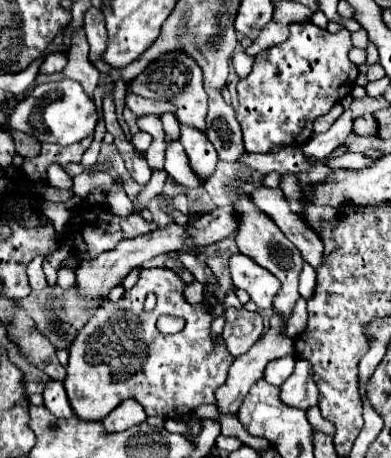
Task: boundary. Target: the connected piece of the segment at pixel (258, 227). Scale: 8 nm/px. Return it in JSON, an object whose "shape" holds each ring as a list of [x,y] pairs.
{"shape":[[[231,192],[231,202],[239,210],[239,228],[237,228],[237,238],[235,238],[239,244],[239,250],[245,256],[249,256],[251,260],[255,260],[259,266],[267,268],[281,282],[281,288],[273,300],[273,310],[275,310],[275,314],[279,314],[281,324],[287,326],[287,320],[291,318],[293,306],[299,298],[297,284],[299,284],[299,274],[303,270],[301,254],[297,252],[297,248],[293,248],[293,244],[289,244],[289,240],[285,236],[281,236],[281,230],[265,214],[257,212],[255,204],[251,202],[251,196]]]}

